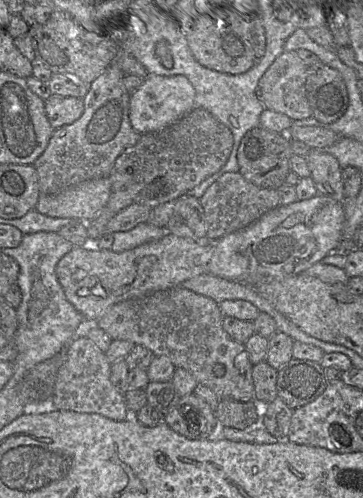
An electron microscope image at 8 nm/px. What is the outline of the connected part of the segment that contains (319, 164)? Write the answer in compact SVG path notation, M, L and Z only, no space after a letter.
M311 149L305 158L318 194L343 201L342 168L337 159L326 151L317 149Z

